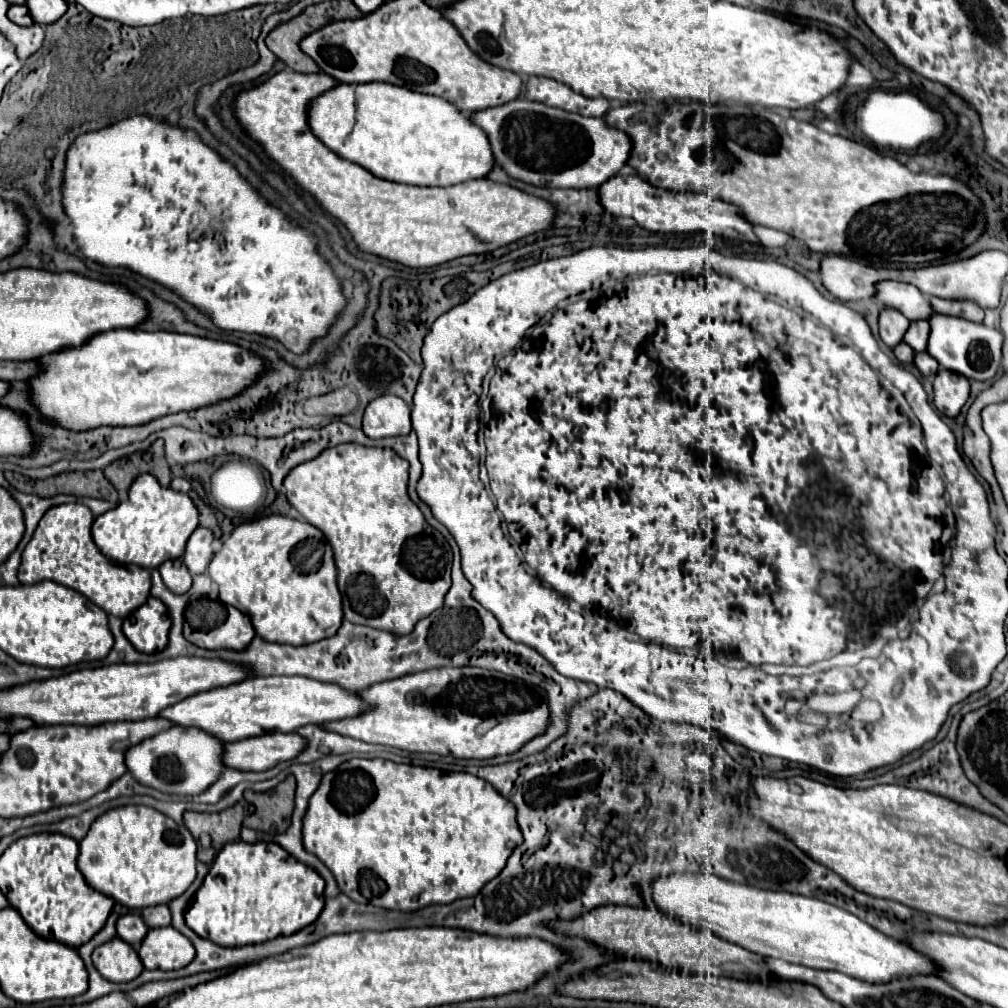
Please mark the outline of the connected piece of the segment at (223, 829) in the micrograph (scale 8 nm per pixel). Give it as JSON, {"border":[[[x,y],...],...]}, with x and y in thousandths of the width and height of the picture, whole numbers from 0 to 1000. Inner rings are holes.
{"border":[[[239,796],[217,808],[184,806],[182,815],[189,825],[189,829],[197,835],[197,829],[201,827],[201,839],[195,841],[195,853],[201,857],[209,857],[215,845],[225,835],[237,833],[241,812],[243,812],[243,802]]]}

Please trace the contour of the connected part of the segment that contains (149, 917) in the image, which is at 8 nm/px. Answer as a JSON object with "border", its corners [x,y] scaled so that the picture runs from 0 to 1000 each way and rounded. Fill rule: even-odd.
{"border":[[[164,897],[142,901],[140,909],[142,909],[142,915],[146,917],[146,921],[160,921],[160,919],[170,917],[170,905],[168,905],[168,901]]]}

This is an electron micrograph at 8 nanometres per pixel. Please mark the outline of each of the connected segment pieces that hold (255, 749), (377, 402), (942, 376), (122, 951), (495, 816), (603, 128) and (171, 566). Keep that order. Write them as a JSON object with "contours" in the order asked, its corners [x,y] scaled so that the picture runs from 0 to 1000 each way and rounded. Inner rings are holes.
{"contours":[[[[261,728],[261,730],[253,730],[253,732],[243,732],[243,734],[235,734],[229,738],[223,738],[223,760],[227,762],[235,762],[235,764],[267,764],[271,760],[275,760],[277,756],[285,756],[297,750],[297,746],[301,746],[301,742],[305,742],[305,736],[301,734],[301,730],[297,728]]],[[[376,393],[366,399],[360,413],[360,429],[366,435],[400,433],[408,429],[408,407],[396,393]]],[[[932,367],[926,377],[928,403],[934,411],[947,415],[961,395],[961,377],[943,367]]],[[[112,931],[92,944],[92,956],[96,964],[110,974],[130,974],[142,964],[142,956],[132,938],[120,931]]],[[[350,752],[320,770],[301,813],[303,843],[328,863],[340,887],[356,897],[400,905],[473,887],[499,863],[503,851],[517,835],[509,798],[481,774],[461,766],[438,766],[376,752]],[[366,772],[372,778],[372,794],[366,794]],[[352,798],[364,798],[364,802],[352,806]]],[[[511,97],[491,107],[467,113],[485,137],[491,163],[507,177],[545,187],[594,187],[624,157],[626,139],[620,131],[604,127],[598,117],[580,117],[537,101]]],[[[180,554],[174,556],[166,556],[160,563],[158,563],[162,577],[166,579],[166,583],[174,589],[184,589],[189,583],[189,569],[186,565],[186,562],[182,560]]]]}

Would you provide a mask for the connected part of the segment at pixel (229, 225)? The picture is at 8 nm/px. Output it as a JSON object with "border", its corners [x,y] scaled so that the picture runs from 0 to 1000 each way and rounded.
{"border":[[[132,115],[126,119],[120,119],[112,125],[106,125],[96,131],[86,131],[82,135],[76,135],[72,145],[66,151],[66,167],[64,167],[64,185],[63,185],[63,202],[64,210],[70,216],[72,222],[72,234],[82,248],[82,252],[98,262],[106,264],[124,264],[132,270],[138,270],[150,278],[156,278],[174,290],[178,290],[186,300],[197,304],[201,310],[209,313],[209,317],[219,327],[237,327],[237,329],[253,329],[263,333],[273,333],[277,339],[281,339],[289,349],[299,351],[307,345],[309,337],[322,333],[324,325],[330,321],[332,312],[340,306],[342,294],[338,292],[338,282],[328,270],[326,262],[314,252],[313,238],[307,230],[299,228],[297,224],[289,222],[275,206],[267,204],[253,187],[249,187],[235,169],[217,157],[209,147],[205,147],[193,131],[180,129],[176,125],[160,123],[158,119],[150,119],[146,115]]]}

